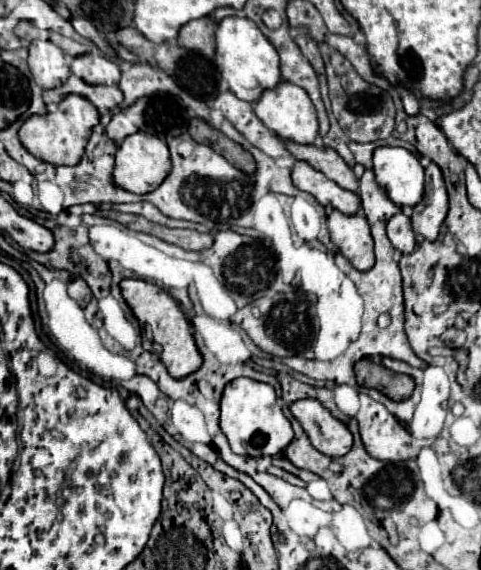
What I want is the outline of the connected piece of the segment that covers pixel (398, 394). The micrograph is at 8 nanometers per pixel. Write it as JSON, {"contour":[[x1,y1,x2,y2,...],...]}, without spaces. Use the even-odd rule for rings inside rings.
{"contour":[[364,358,354,366,356,380,364,388,376,388,392,400,406,400,414,390,414,380,406,374,396,374,386,370,382,364,374,364,372,360]]}

